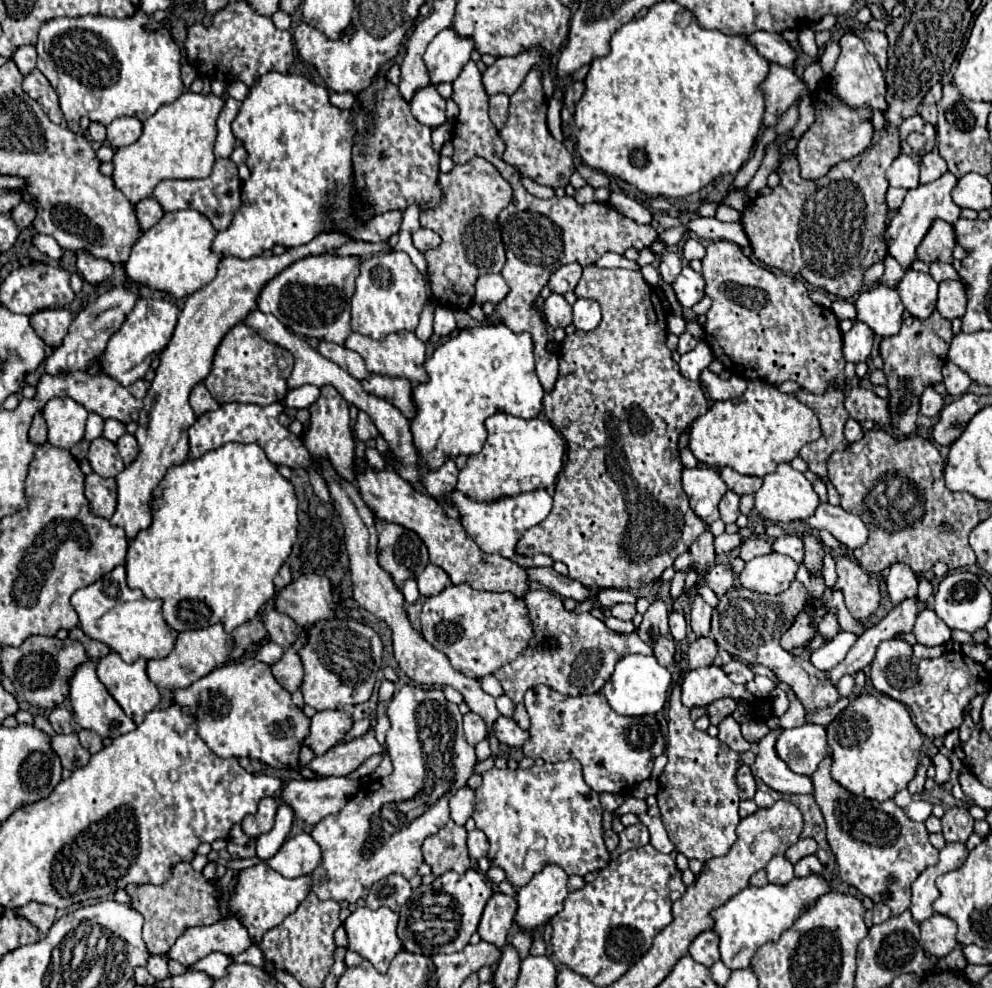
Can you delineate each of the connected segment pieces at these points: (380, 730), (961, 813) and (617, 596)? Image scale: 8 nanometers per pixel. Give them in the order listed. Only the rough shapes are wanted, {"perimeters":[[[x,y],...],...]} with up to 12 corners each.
{"perimeters":[[[385,715],[374,727],[376,738],[386,748],[386,734],[390,723]],[[966,808],[942,816],[946,842],[966,842],[974,818]],[[628,590],[598,592],[602,610],[610,610],[618,602],[636,602]]]}

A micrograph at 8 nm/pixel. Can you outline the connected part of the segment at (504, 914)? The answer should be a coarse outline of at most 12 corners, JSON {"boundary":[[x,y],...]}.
{"boundary":[[494,892],[478,934],[504,946],[514,924],[516,900]]}

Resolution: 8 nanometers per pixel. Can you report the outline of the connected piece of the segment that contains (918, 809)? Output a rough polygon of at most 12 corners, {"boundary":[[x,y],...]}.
{"boundary":[[914,800],[904,808],[906,816],[924,822],[932,814],[932,804]]}

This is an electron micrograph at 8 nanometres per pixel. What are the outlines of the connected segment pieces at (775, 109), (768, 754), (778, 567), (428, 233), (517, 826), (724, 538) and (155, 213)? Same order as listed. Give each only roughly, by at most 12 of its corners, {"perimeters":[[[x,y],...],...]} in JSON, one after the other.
{"perimeters":[[[770,62],[760,84],[764,124],[774,126],[792,104],[808,96],[806,84]],[[780,720],[758,744],[756,772],[776,792],[810,794],[808,776],[794,774],[776,754]],[[772,552],[746,562],[740,582],[758,594],[782,594],[798,564]],[[420,228],[412,240],[418,252],[440,246],[440,236]],[[578,760],[482,774],[474,822],[516,890],[608,864]],[[724,532],[715,537],[714,547],[717,554],[728,554],[740,544],[738,534]],[[144,198],[136,206],[142,230],[152,228],[164,210],[154,198]]]}

